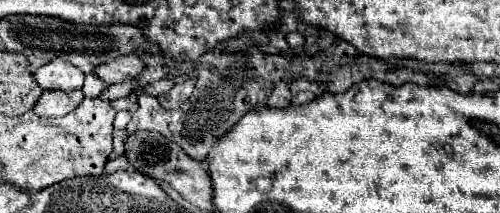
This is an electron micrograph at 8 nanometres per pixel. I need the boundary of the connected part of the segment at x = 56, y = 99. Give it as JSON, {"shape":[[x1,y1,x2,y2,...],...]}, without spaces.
{"shape":[[72,90,72,92,42,92,38,102,34,104,34,112,38,116,64,116,66,112,74,110,80,102,84,100,82,90]]}

